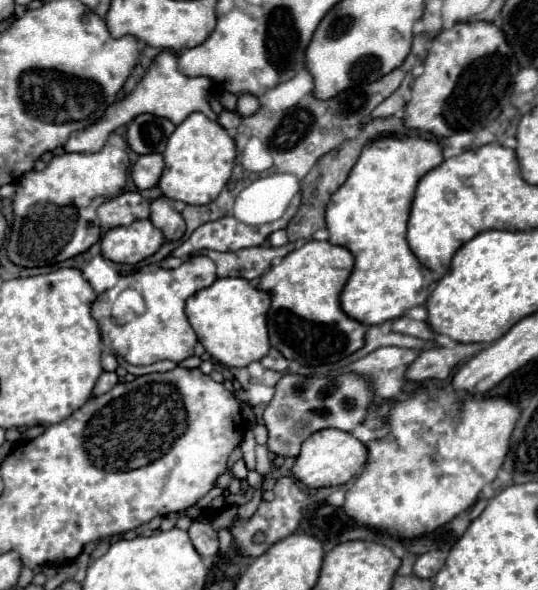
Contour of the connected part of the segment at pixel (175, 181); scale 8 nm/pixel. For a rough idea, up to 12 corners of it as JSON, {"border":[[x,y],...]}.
{"border":[[195,112],[163,152],[165,198],[209,204],[235,164],[233,138]]}

